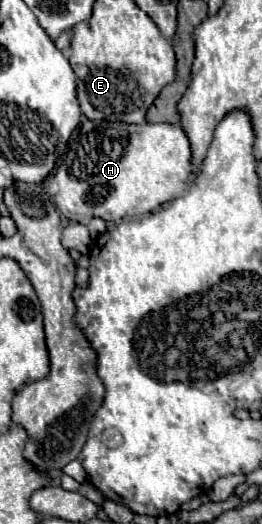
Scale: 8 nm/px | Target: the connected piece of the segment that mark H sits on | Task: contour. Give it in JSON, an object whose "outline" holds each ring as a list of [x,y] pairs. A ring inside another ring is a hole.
{"outline":[[[84,120],[68,142],[64,162],[50,174],[48,192],[60,214],[64,214],[72,222],[88,224],[94,216],[100,216],[102,220],[120,220],[126,216],[140,216],[152,212],[164,202],[182,196],[192,178],[192,150],[188,136],[180,126],[168,122],[124,124],[108,120]]]}

